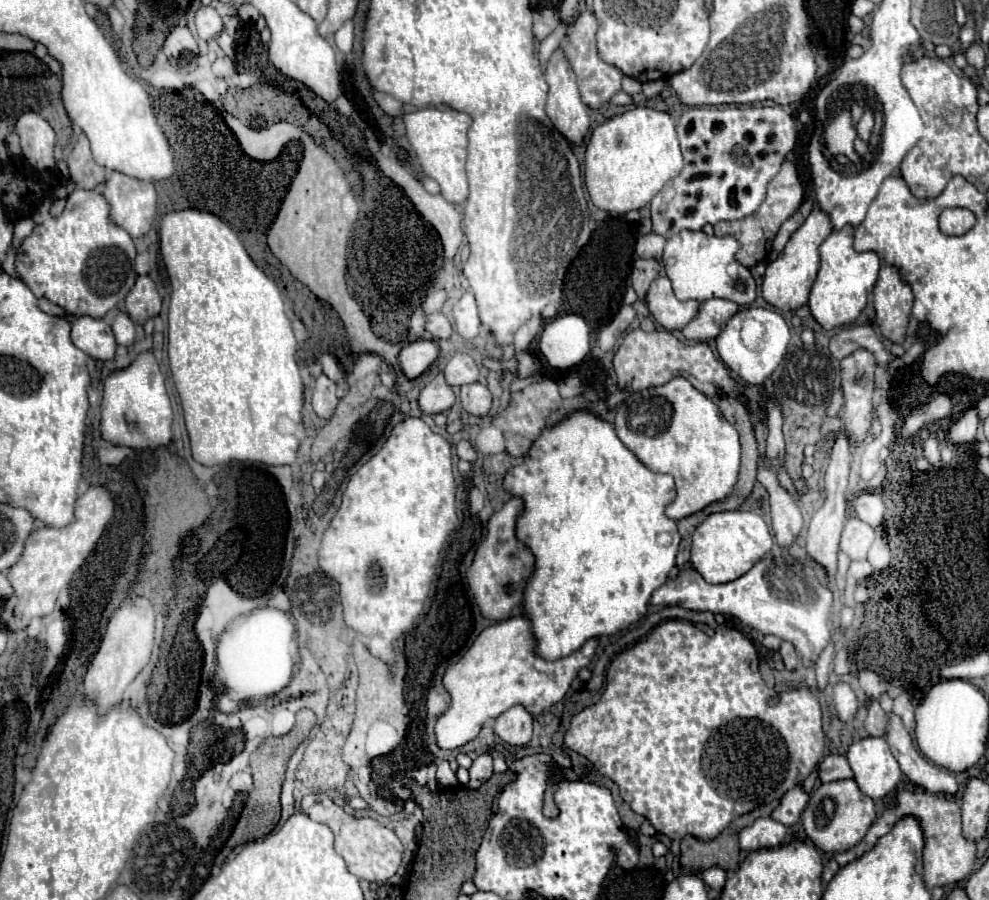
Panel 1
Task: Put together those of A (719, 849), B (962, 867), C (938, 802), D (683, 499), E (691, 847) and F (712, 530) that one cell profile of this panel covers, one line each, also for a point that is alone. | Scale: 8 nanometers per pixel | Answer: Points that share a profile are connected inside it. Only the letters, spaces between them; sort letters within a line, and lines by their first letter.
A E
B C
D
F

